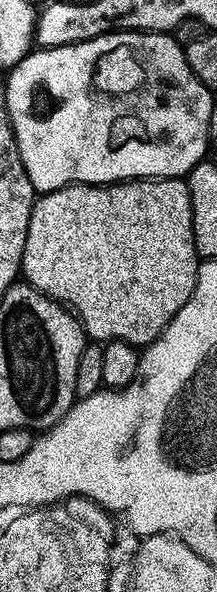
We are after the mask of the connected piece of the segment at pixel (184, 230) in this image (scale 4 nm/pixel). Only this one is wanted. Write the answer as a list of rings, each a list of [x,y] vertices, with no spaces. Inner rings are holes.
[[[134,178],[127,182],[113,182],[103,186],[77,184],[58,188],[49,194],[42,194],[32,204],[30,224],[26,232],[26,248],[20,261],[23,281],[49,298],[69,307],[84,325],[84,333],[93,343],[125,342],[128,346],[143,348],[149,346],[170,324],[172,317],[180,311],[182,304],[190,300],[196,287],[196,277],[201,259],[194,248],[194,224],[190,208],[190,188],[184,178]]]

